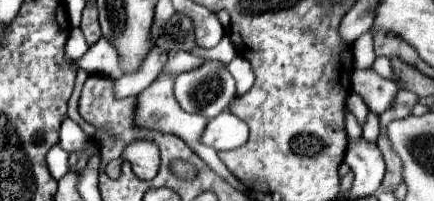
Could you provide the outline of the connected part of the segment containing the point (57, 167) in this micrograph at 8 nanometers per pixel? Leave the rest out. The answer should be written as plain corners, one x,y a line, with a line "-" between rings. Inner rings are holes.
59,145
53,147
53,149
49,151
49,155
47,155
47,167
49,167
51,175
53,175
57,181
69,171
67,159
69,159
69,155
67,155

